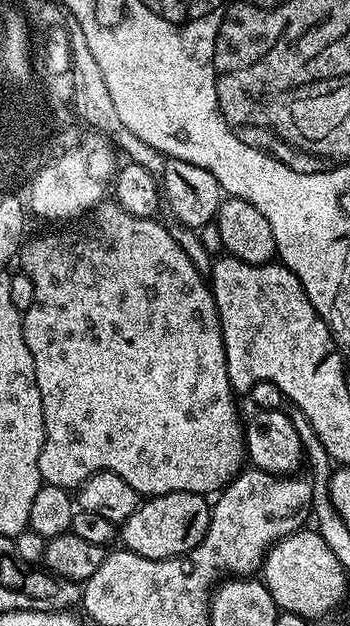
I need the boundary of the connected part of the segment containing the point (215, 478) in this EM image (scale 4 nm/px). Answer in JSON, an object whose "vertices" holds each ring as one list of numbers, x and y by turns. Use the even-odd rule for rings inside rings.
{"vertices":[[115,202,96,205,90,213,90,219,92,221,85,228,72,228,64,233,52,232,49,236,38,237,32,245,27,245,26,271,32,278,34,289,31,292,32,309,23,313,24,337,36,363,36,381,42,394,46,433,44,449,38,458,40,479,46,484,76,490,83,480,95,472,113,472,126,478,126,482,130,482,130,486,134,486,134,490,138,490,144,498,175,492,219,493,241,471,240,463,245,463,246,428,242,420,240,424,240,412,236,409,237,397,228,377,220,315,209,281,200,277,196,269,197,261,187,256,186,250,176,240,173,229,159,224,159,219,135,216]]}

